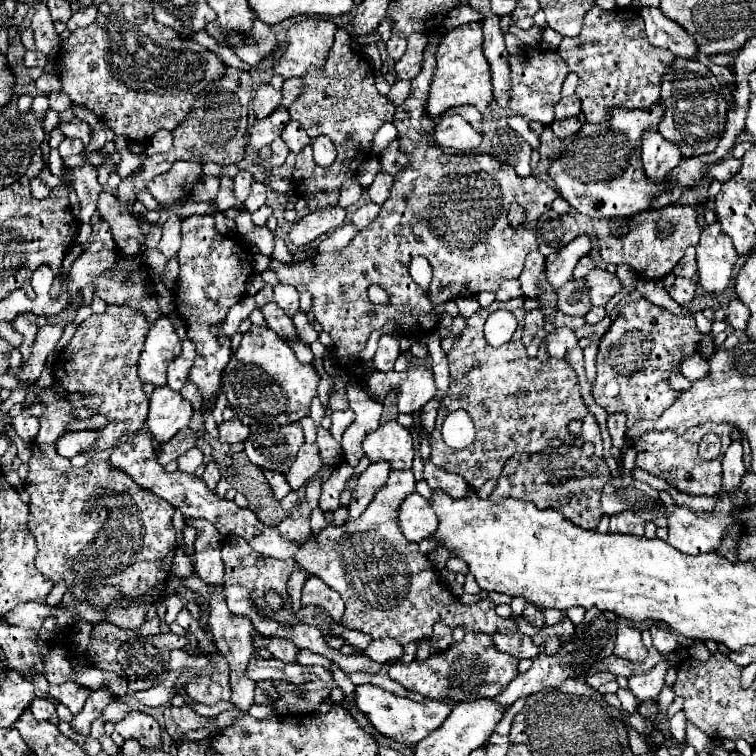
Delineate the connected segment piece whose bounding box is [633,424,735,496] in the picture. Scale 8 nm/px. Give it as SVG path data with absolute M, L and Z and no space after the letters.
M703 424L699 428L695 428L695 432L691 434L683 434L683 436L675 436L673 432L647 432L643 434L635 444L635 452L637 452L637 460L635 466L647 470L649 474L667 480L673 488L691 494L691 496L713 496L721 490L721 460L723 454L719 454L719 462L715 464L715 460L701 460L697 454L697 446L701 442L701 438L707 432L715 432L721 442L723 442L723 452L729 448L731 444L731 428L735 428L733 424Z

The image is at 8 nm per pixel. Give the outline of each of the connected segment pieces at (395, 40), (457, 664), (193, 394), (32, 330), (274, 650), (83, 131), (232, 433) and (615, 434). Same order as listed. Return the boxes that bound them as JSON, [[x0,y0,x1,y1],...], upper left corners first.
[[387,36,405,62],[389,634,517,702],[181,382,203,412],[13,314,37,344],[251,628,297,662],[57,118,91,144],[217,416,249,444],[607,414,625,448]]

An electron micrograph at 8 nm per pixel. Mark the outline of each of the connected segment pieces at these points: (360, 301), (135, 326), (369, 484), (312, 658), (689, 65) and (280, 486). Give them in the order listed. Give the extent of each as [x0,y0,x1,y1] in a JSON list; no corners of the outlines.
[[269,40,559,354],[51,304,149,454],[347,462,391,522],[297,650,331,668],[659,58,727,158],[263,470,291,500]]

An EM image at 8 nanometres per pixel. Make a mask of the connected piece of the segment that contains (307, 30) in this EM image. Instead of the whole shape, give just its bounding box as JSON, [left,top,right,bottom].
[273,18,337,78]

